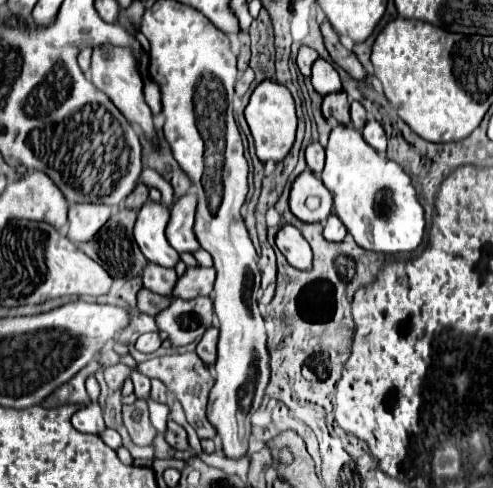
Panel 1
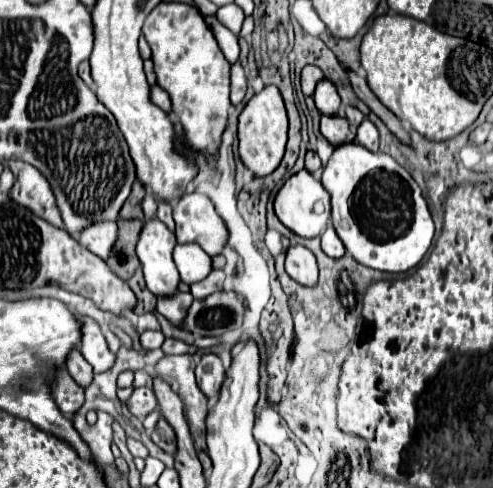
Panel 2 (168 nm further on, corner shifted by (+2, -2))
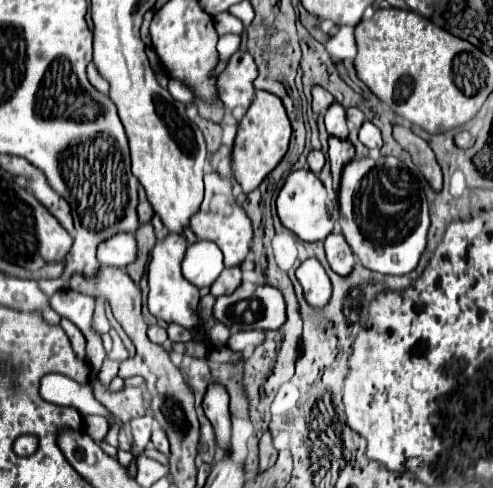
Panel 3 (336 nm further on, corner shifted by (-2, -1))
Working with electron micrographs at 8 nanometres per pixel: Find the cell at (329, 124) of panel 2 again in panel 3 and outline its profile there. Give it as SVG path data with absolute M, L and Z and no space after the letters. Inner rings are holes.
M329 137L329 161L331 161L331 177L333 177L333 189L339 191L341 183L341 171L343 167L355 157L355 147L349 141L339 141L335 137Z

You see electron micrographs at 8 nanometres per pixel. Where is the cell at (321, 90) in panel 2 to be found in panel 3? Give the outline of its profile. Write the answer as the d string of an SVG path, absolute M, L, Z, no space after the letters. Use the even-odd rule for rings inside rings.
M333 103L325 113L325 127L331 137L347 139L347 123L345 123L345 109L339 103Z

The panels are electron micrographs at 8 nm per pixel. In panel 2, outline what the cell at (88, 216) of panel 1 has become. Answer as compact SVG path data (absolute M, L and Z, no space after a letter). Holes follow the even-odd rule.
M101 220L99 224L91 224L91 228L83 228L79 232L77 240L83 248L97 254L99 258L107 258L111 252L111 246L117 238L117 224L111 220Z

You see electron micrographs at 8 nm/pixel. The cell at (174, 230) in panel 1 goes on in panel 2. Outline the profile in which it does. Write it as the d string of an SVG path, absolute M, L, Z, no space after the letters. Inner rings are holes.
M187 192L173 208L173 220L177 224L177 244L195 242L209 256L223 250L227 242L227 230L205 194Z

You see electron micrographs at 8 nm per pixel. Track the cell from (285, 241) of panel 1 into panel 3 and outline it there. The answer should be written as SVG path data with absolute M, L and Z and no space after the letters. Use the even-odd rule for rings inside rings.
M309 257L299 269L297 269L297 279L303 285L305 291L305 301L313 309L323 309L329 299L331 299L331 281L321 263L315 257Z

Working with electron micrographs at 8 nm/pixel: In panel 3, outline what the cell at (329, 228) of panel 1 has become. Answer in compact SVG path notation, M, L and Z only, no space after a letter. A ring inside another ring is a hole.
M331 233L325 239L325 253L327 253L327 261L329 267L339 273L339 275L349 275L353 271L355 265L355 255L351 255L347 241L343 239L341 233Z

